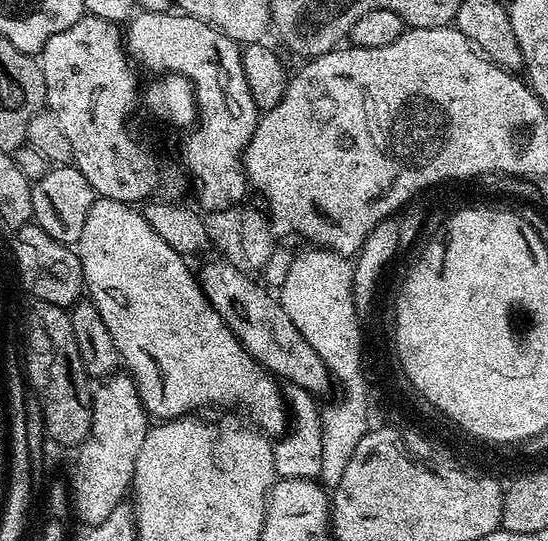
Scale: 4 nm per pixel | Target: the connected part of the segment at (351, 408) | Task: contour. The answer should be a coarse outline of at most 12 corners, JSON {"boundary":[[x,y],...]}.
{"boundary":[[312,246],[280,305],[344,387],[327,403],[319,483],[336,488],[364,430],[353,261]]}

